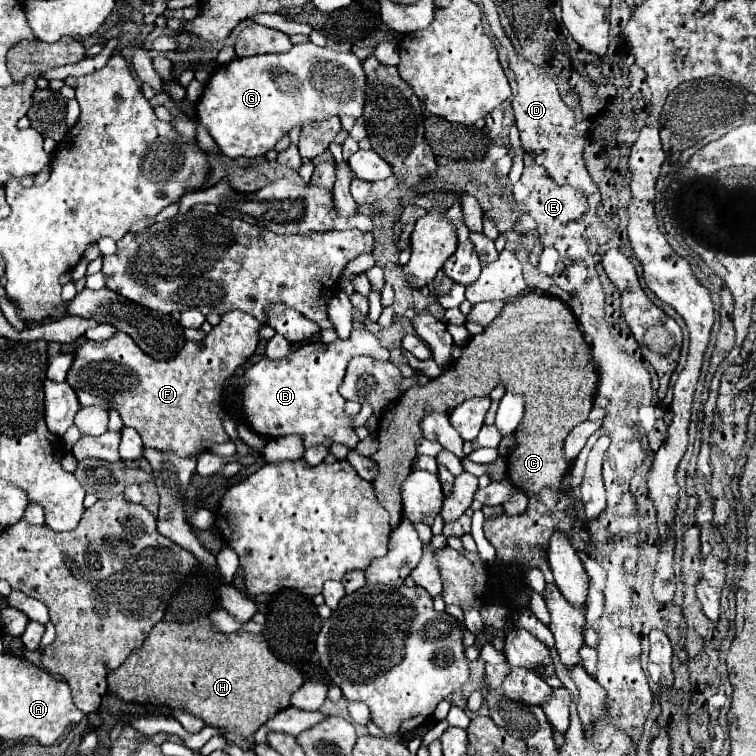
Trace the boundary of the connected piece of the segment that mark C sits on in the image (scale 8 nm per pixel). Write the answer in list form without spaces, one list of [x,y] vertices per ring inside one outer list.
[[[528,293],[516,303],[506,303],[504,311],[486,327],[484,333],[474,335],[464,347],[460,359],[452,361],[448,369],[442,371],[440,377],[428,381],[426,385],[412,385],[400,401],[394,405],[392,411],[386,411],[380,417],[378,425],[378,451],[370,455],[370,459],[378,465],[380,473],[372,481],[378,493],[378,501],[382,507],[390,513],[390,525],[392,529],[398,527],[402,519],[402,483],[412,473],[412,465],[416,461],[416,443],[424,437],[420,429],[422,417],[430,413],[452,413],[462,401],[472,397],[488,397],[490,391],[498,385],[504,385],[508,393],[520,393],[524,395],[524,421],[520,421],[518,429],[514,431],[516,447],[508,453],[506,465],[508,465],[508,477],[514,487],[520,491],[534,491],[538,493],[544,487],[560,489],[560,483],[570,469],[570,463],[564,457],[564,439],[566,435],[582,421],[588,419],[588,413],[594,403],[596,385],[598,385],[598,371],[592,367],[592,351],[590,345],[584,341],[584,335],[580,331],[578,319],[574,317],[572,309],[566,307],[558,297],[552,295],[538,295]]]

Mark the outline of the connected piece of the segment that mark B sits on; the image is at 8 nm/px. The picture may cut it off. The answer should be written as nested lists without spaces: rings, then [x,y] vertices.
[[[352,331],[350,339],[346,341],[338,339],[330,345],[306,343],[294,349],[288,359],[268,361],[264,357],[256,365],[250,365],[246,369],[250,383],[242,389],[244,413],[250,429],[266,439],[296,433],[304,437],[304,447],[320,443],[328,447],[332,443],[344,443],[350,449],[356,447],[360,439],[350,427],[350,419],[344,415],[346,399],[342,399],[338,393],[338,385],[344,379],[346,367],[356,355],[390,359],[390,351],[384,349],[370,331]]]

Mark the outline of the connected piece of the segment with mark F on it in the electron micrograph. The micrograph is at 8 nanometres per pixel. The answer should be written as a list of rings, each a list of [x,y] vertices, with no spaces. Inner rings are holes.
[[[230,311],[204,341],[186,341],[170,361],[156,361],[146,355],[130,335],[116,333],[106,343],[84,343],[74,357],[66,381],[76,391],[82,407],[96,405],[118,409],[126,427],[140,433],[144,447],[174,451],[178,457],[200,455],[230,437],[224,431],[222,391],[234,371],[256,351],[260,323],[242,311]]]

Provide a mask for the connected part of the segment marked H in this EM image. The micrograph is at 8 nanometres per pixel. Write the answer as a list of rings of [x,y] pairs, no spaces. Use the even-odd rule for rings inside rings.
[[[202,617],[192,623],[156,623],[142,645],[142,651],[134,651],[134,655],[130,655],[122,667],[108,675],[108,693],[120,697],[126,703],[168,705],[172,709],[188,711],[210,727],[226,729],[224,737],[232,743],[242,745],[244,749],[252,749],[252,735],[278,711],[290,705],[292,693],[296,693],[302,683],[302,673],[292,665],[278,661],[261,634],[216,633],[212,631],[208,617]]]

